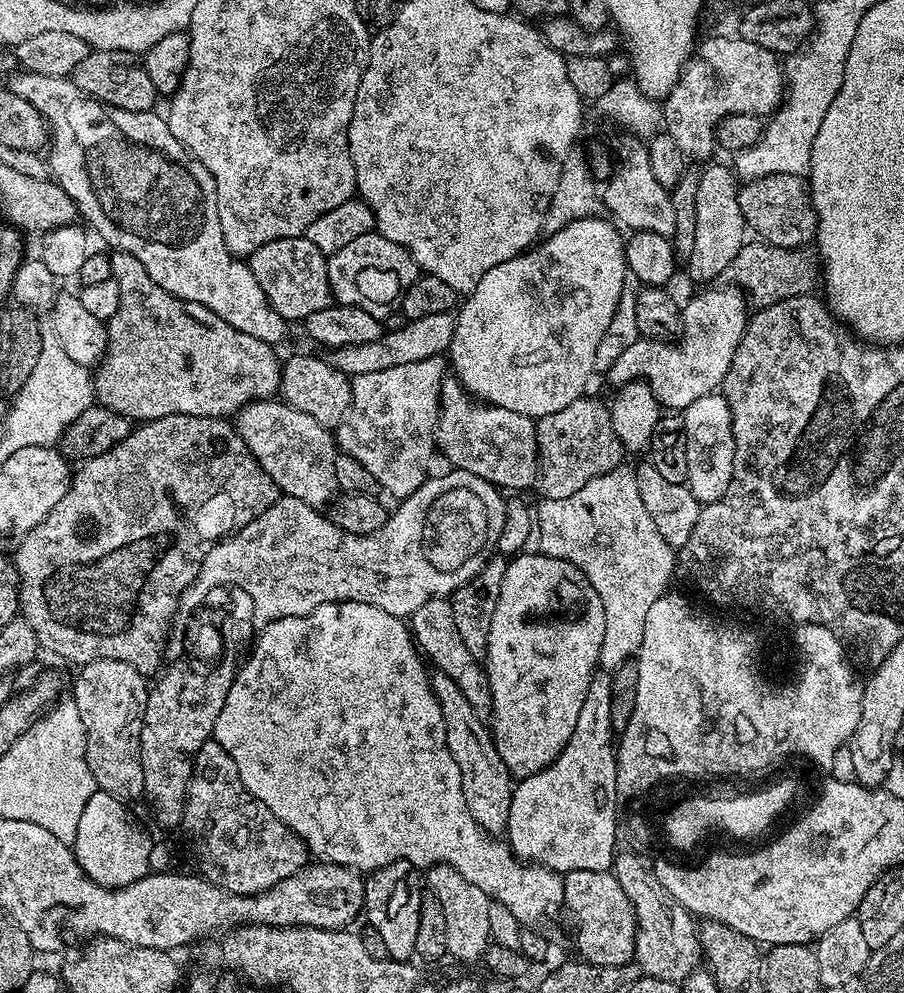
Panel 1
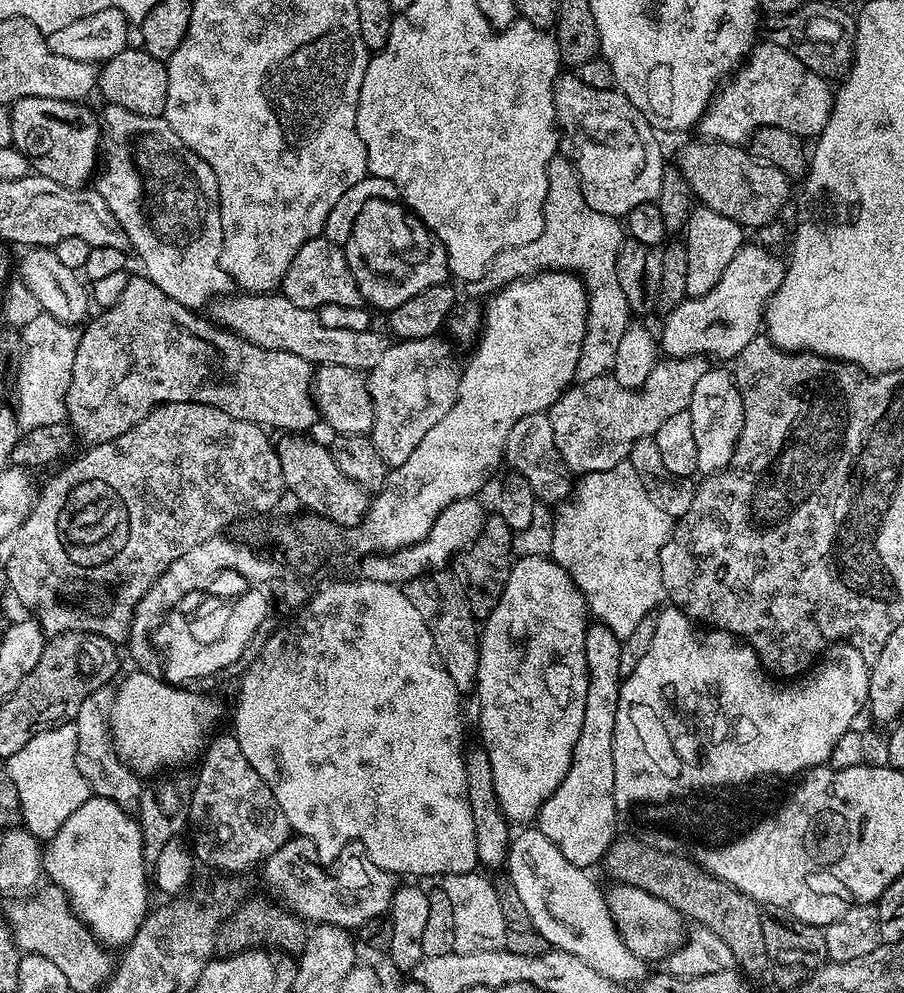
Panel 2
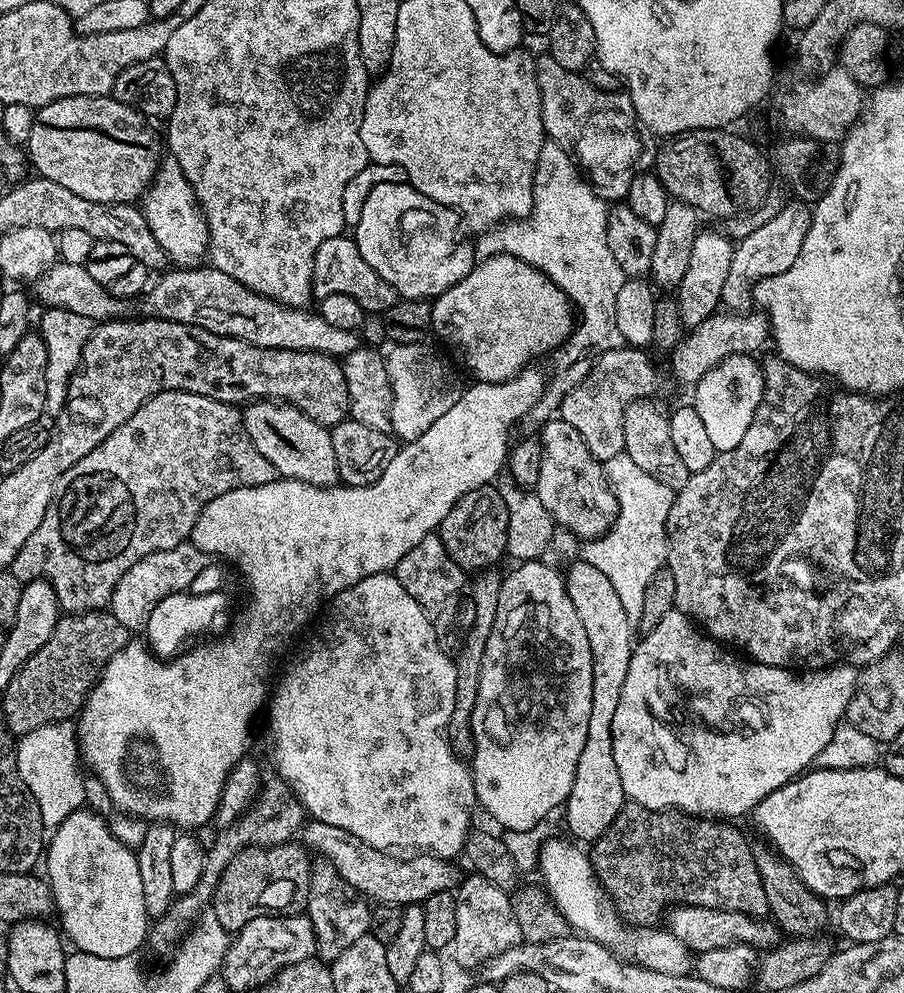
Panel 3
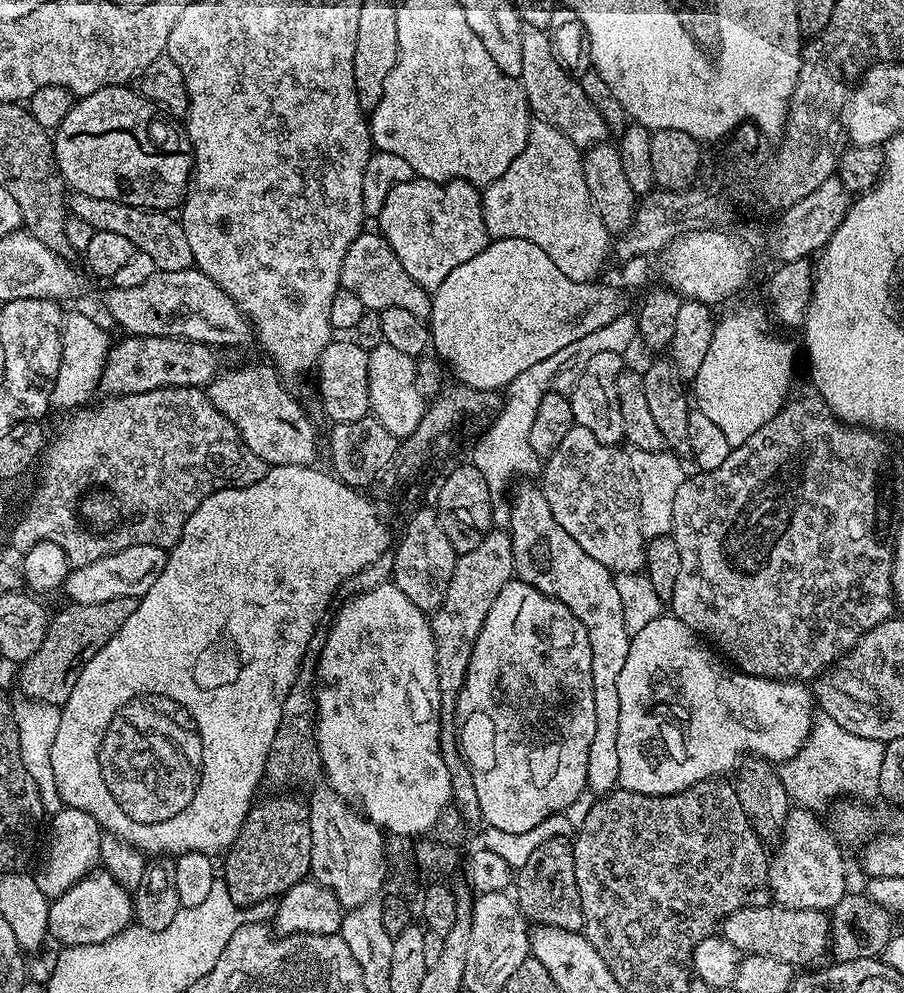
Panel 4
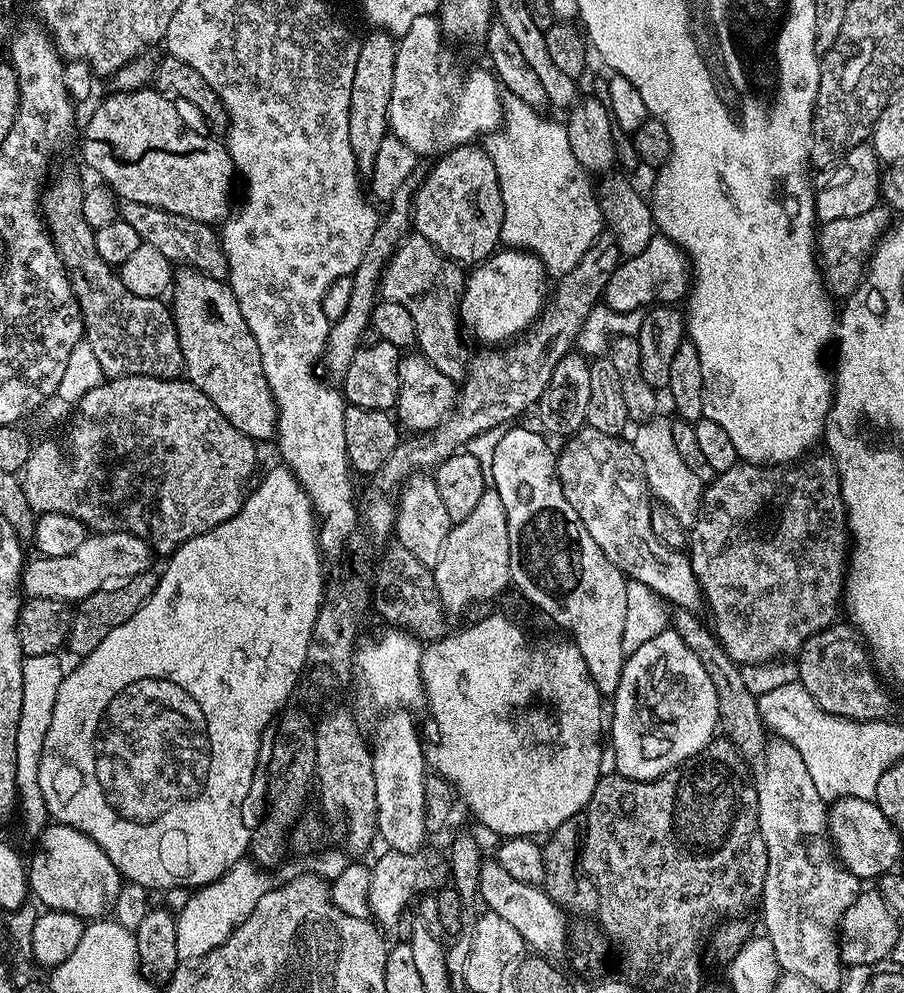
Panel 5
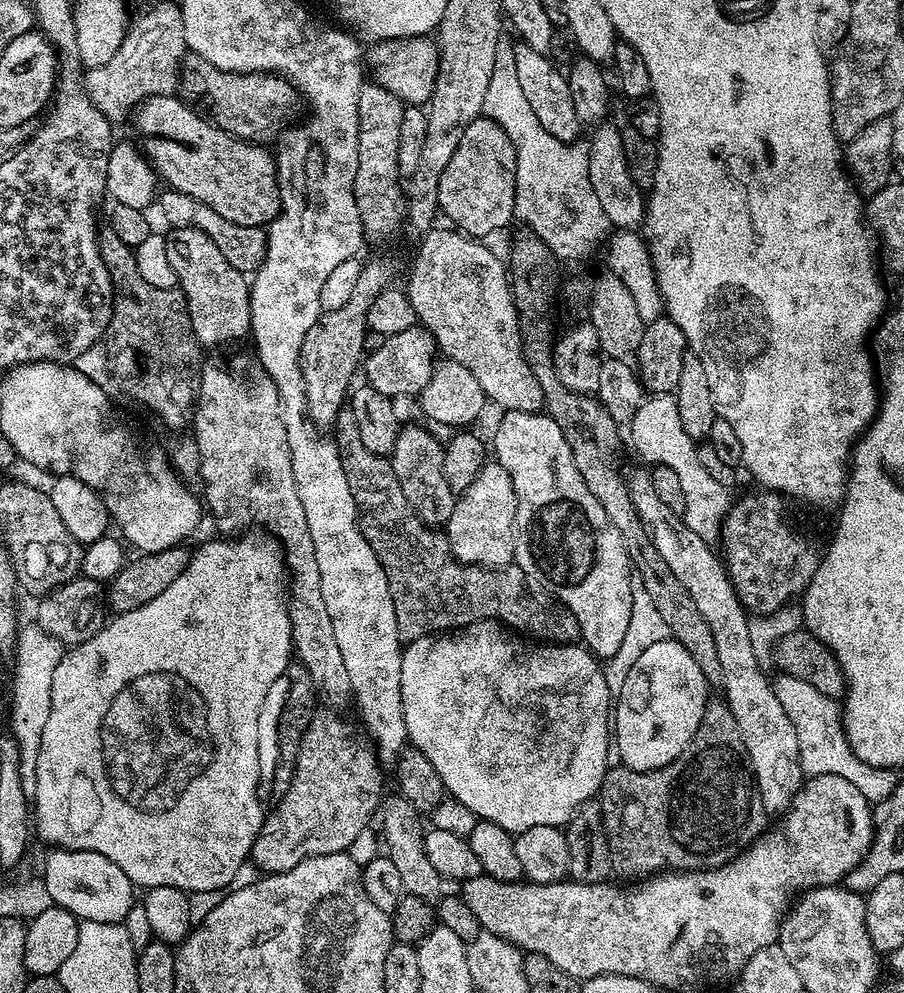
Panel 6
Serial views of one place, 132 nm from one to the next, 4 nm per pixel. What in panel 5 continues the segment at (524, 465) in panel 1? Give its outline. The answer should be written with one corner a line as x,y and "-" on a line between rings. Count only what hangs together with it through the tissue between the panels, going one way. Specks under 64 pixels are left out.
587,426
580,429
579,432
573,432
571,436
567,437
563,441
564,449
559,449
556,457
556,476
560,480
560,485
564,491
564,497
569,502
575,504
578,510
578,518
582,518
582,522
586,526
586,530
590,530
590,536
598,542
598,546
606,554
606,558
610,558
610,562
614,562
614,566
618,566
621,572
624,573
625,577
642,582
646,586
650,586
650,590
654,590
661,596
665,601
671,602
673,605
679,606
684,610
692,610
697,606
696,603
701,603
702,600
702,589
700,587
700,581
697,580
694,570
692,569
691,559
683,551
668,548
662,543
651,530
651,510
653,501
650,499
650,493
648,491
648,483
646,482
646,474
644,473
644,467
642,466
642,458
638,458
636,453
636,447
632,445
627,439
621,438
620,436
611,436
610,434
602,434
602,430
594,430

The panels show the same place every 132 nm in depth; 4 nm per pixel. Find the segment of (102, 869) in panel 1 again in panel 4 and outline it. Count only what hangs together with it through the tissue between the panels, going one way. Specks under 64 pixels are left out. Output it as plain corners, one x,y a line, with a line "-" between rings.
103,870
93,871
74,886
50,903
48,931
51,939
58,940
58,944
65,947
74,945
97,945
98,942
108,941
120,931
131,925
133,921
131,895
124,888
118,887
111,875

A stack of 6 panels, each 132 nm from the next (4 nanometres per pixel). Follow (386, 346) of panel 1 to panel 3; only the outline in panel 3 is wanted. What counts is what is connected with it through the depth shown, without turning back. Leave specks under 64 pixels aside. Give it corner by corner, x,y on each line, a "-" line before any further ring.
197,266
171,271
165,271
165,276
157,284
155,281
143,297
144,308
148,311
145,313
161,320
193,324
219,336
238,338
242,342
250,342
256,348
321,352
327,356
343,358
361,347
362,340
359,340
356,332
337,330
315,311
288,308
276,300
252,292
242,286
242,282
230,278
230,274
222,274
222,270
211,266

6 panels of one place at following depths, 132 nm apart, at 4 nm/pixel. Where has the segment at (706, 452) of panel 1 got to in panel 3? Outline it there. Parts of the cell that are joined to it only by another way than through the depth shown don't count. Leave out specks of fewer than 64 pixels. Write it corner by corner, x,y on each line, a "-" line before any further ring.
748,354
728,356
694,386
694,406
706,426
710,443
716,447
717,452
734,450
734,446
742,442
742,437
746,430
750,430
750,422
764,397
764,373
761,365
752,360
755,359

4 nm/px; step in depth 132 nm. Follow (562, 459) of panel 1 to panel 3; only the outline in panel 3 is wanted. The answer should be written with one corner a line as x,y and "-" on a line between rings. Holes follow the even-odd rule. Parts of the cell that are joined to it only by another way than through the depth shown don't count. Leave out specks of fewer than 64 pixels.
752,310
747,314
727,315
717,314
706,318
697,328
691,329
672,349
670,353
672,372
682,383
695,386
709,370
717,368
726,357
737,354
756,354
764,343
769,343
768,317
763,311
-
627,346
602,353
560,404
559,419
570,422
570,426
582,434
595,460
603,462
624,451
622,426
625,406
636,400
652,398
660,388
660,376
644,355
641,349

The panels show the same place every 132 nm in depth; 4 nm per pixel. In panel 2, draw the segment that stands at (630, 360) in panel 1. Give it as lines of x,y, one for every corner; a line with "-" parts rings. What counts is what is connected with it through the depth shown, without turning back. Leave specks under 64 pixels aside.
745,243
730,258
718,286
705,296
684,299
672,312
663,317
664,329
658,332
658,344
668,358
686,356
721,356
731,361
758,335
762,328
764,309
768,299
778,290
784,280
785,261
775,256
775,251
759,243

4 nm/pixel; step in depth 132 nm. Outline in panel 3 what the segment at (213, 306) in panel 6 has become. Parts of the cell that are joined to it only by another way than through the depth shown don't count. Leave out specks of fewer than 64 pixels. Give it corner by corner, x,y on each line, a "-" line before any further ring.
273,399
249,403
242,415
250,442
254,442
258,454
262,454
262,458
266,458
283,479
306,482
319,488
331,488
340,480
334,462
332,433
325,425
314,422
314,418
293,404

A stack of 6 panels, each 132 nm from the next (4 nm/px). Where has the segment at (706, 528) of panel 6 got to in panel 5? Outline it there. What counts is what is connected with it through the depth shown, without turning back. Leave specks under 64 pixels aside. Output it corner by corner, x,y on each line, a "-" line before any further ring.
653,418
643,421
643,423
637,427
640,429
637,430
636,437
631,437
630,442
636,447
638,458
642,458
642,466
646,474
649,493
651,493
659,503
666,504
677,518
684,522
689,518
695,517
698,501
702,495
702,481
698,478
698,474
694,474
690,470
690,466
686,466
686,462
682,462
682,454
678,454
678,446
674,446
672,420
668,418
666,418
666,420
660,419
661,418

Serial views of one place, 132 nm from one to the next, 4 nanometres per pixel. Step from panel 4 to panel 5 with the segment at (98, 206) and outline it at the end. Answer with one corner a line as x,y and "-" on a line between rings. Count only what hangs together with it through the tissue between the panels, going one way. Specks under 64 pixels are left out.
129,203
123,205
122,219
130,222
134,230
138,230
143,243
162,250
162,254
166,254
166,258
177,265
191,266
209,274
219,273
219,268
225,267
226,261
222,255
217,233
201,220
191,220
186,216
172,214
154,206

